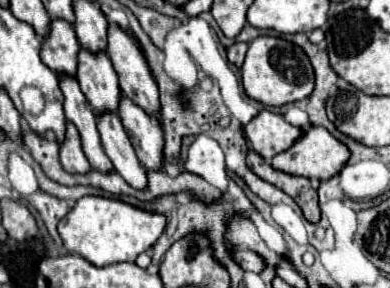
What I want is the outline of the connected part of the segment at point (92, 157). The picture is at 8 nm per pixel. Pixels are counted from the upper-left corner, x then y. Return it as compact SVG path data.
M60 77L58 81L60 81L62 95L64 95L64 113L78 127L78 133L82 137L82 149L90 165L104 173L110 171L112 163L100 145L100 135L96 129L96 115L90 109L90 105L86 105L86 97L82 97L82 91L78 89L78 81L74 77Z

